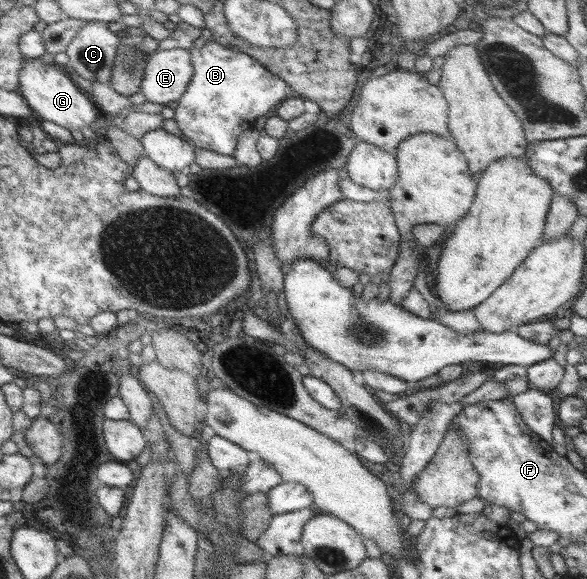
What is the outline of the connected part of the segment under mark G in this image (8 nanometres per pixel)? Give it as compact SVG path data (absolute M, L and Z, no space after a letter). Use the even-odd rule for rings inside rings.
M26 59L24 67L18 73L18 88L16 90L33 112L42 119L58 124L62 128L81 130L91 126L98 116L98 107L92 98L78 87L78 84L62 69L61 66L45 65L42 59Z

